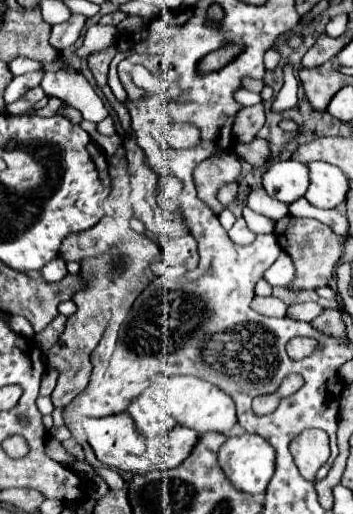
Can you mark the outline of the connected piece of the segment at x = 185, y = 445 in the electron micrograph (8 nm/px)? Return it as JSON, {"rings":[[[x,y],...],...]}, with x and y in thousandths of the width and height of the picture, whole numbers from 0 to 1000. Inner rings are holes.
{"rings":[[[510,825],[487,833],[476,848],[453,852],[453,883],[465,891],[453,911],[499,911],[538,883],[555,856],[561,856],[555,837],[510,829]]]}

